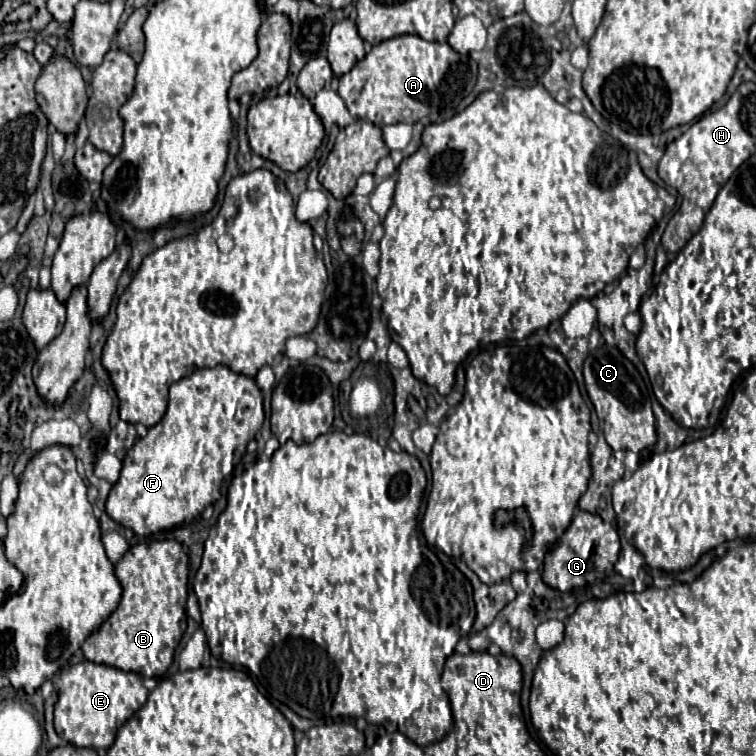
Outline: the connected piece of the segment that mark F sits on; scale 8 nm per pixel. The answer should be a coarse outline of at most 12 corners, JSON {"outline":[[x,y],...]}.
{"outline":[[201,368],[125,454],[105,504],[187,526],[263,420],[253,378]]}

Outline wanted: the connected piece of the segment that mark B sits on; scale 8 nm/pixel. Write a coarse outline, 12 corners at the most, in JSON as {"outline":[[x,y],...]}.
{"outline":[[143,542],[115,564],[91,662],[161,678],[187,630],[187,554]]}

